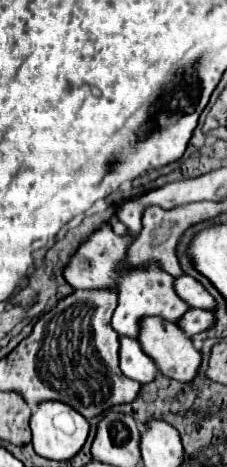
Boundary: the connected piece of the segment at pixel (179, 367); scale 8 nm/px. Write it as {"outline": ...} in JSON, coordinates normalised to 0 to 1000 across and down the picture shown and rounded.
{"outline":[[[634,681],[617,690],[617,724],[608,724],[626,749],[687,775],[705,797],[758,814],[784,818],[846,818],[872,801],[872,788],[890,779],[890,758],[855,745],[846,728],[811,707],[793,707],[775,694],[749,694],[714,681]]]}

